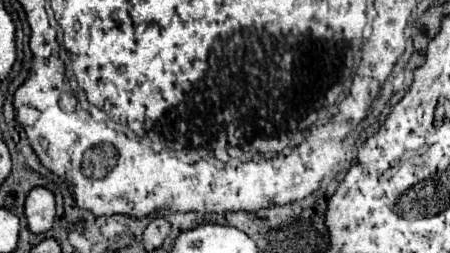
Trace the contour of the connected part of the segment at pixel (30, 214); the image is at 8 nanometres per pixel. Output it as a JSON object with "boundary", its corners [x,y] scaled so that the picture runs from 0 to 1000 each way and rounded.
{"boundary":[[[73,743],[56,791],[60,901],[73,925],[96,925],[122,870],[122,783],[104,743]]]}

